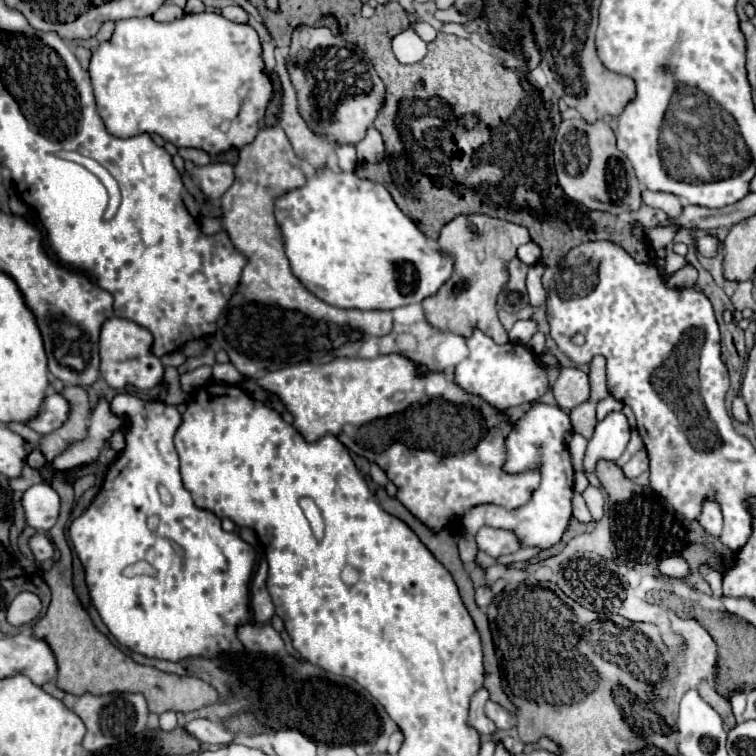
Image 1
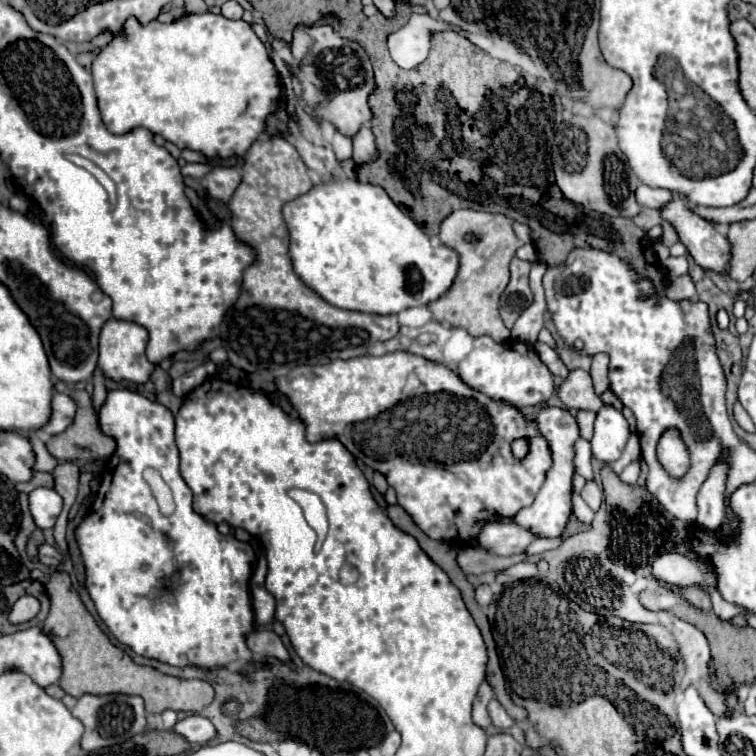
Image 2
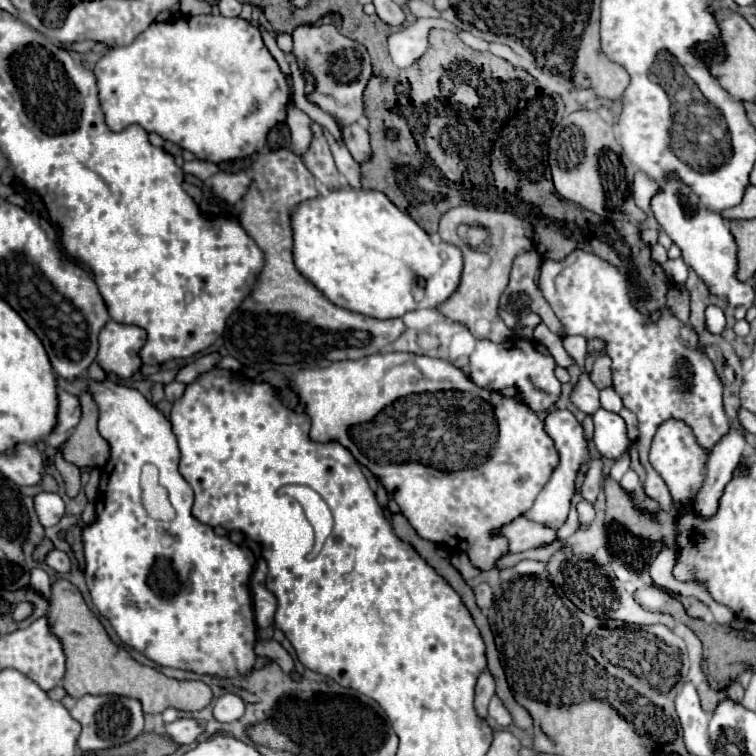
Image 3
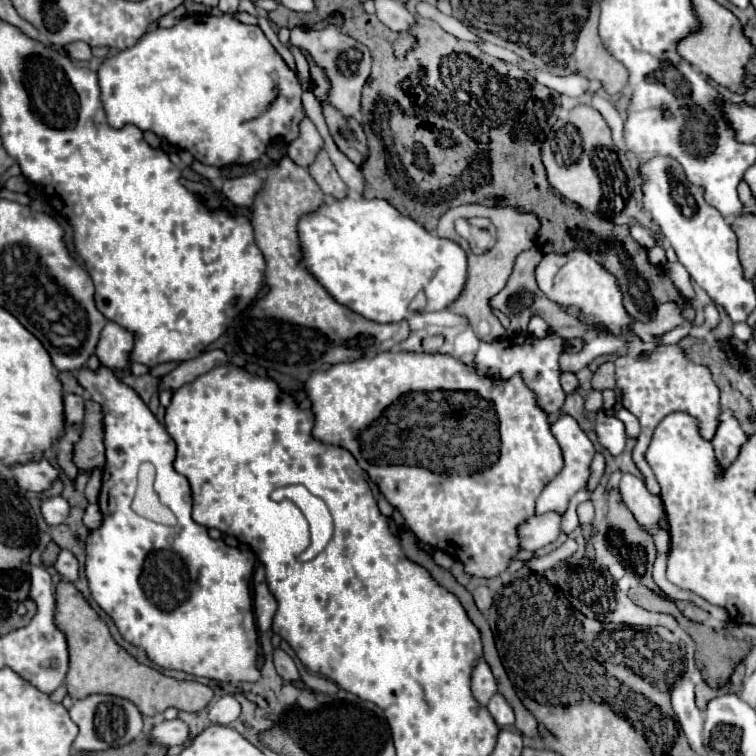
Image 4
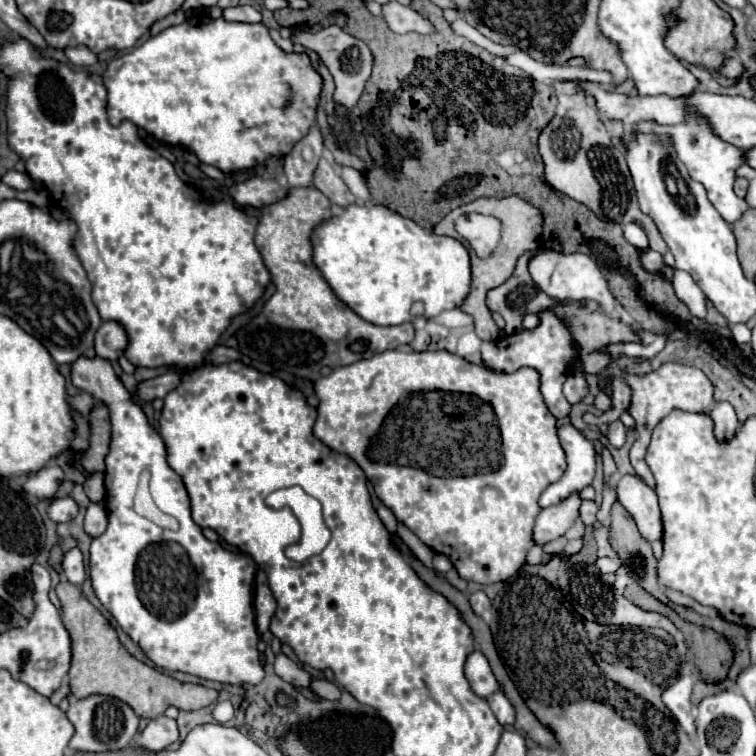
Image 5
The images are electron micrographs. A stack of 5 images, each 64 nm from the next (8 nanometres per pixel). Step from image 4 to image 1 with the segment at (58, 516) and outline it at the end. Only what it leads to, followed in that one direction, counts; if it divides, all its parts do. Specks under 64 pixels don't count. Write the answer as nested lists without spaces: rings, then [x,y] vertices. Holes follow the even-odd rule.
[[[34,484],[22,494],[26,524],[36,530],[50,530],[60,512],[60,498],[50,484]]]

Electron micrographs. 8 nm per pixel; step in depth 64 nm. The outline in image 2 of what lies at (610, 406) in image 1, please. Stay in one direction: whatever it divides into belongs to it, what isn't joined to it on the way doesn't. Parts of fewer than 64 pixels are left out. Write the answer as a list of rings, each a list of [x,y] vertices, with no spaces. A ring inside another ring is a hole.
[[[580,368],[568,372],[564,382],[556,388],[556,394],[568,410],[582,408],[582,410],[598,412],[604,406],[604,402],[600,400],[600,396],[596,396],[596,392],[592,388],[590,374]]]

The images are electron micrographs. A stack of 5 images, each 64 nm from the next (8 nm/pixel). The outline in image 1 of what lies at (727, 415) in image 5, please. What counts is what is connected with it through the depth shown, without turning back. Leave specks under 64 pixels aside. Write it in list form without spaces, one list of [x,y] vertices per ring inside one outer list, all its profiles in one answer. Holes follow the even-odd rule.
[[[706,500],[698,522],[702,524],[702,528],[708,534],[720,536],[720,532],[722,532],[722,512],[720,512],[720,506],[714,500]]]

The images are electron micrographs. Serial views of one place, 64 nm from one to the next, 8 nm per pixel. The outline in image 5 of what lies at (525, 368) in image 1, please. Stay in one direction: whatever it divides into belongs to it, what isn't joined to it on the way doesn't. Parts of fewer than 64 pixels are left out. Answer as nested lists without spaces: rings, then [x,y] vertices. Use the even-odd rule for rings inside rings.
[[[540,312],[538,316],[542,316],[542,324],[536,330],[520,330],[518,334],[504,336],[498,340],[496,346],[488,346],[488,342],[482,342],[482,362],[492,372],[510,374],[524,366],[538,370],[540,372],[540,392],[544,396],[548,410],[556,418],[566,418],[570,410],[566,410],[568,400],[562,394],[562,382],[566,380],[566,374],[570,374],[570,360],[578,358],[578,348],[560,318],[556,318],[552,312]]]

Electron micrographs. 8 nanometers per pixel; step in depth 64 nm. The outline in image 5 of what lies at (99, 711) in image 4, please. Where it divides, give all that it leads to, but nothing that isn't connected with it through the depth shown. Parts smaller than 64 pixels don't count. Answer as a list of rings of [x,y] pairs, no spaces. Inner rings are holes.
[[[88,696],[84,700],[74,700],[68,708],[68,720],[74,724],[76,734],[70,740],[70,750],[80,752],[108,752],[122,750],[130,746],[134,734],[138,734],[140,718],[136,712],[122,700],[114,696]]]

